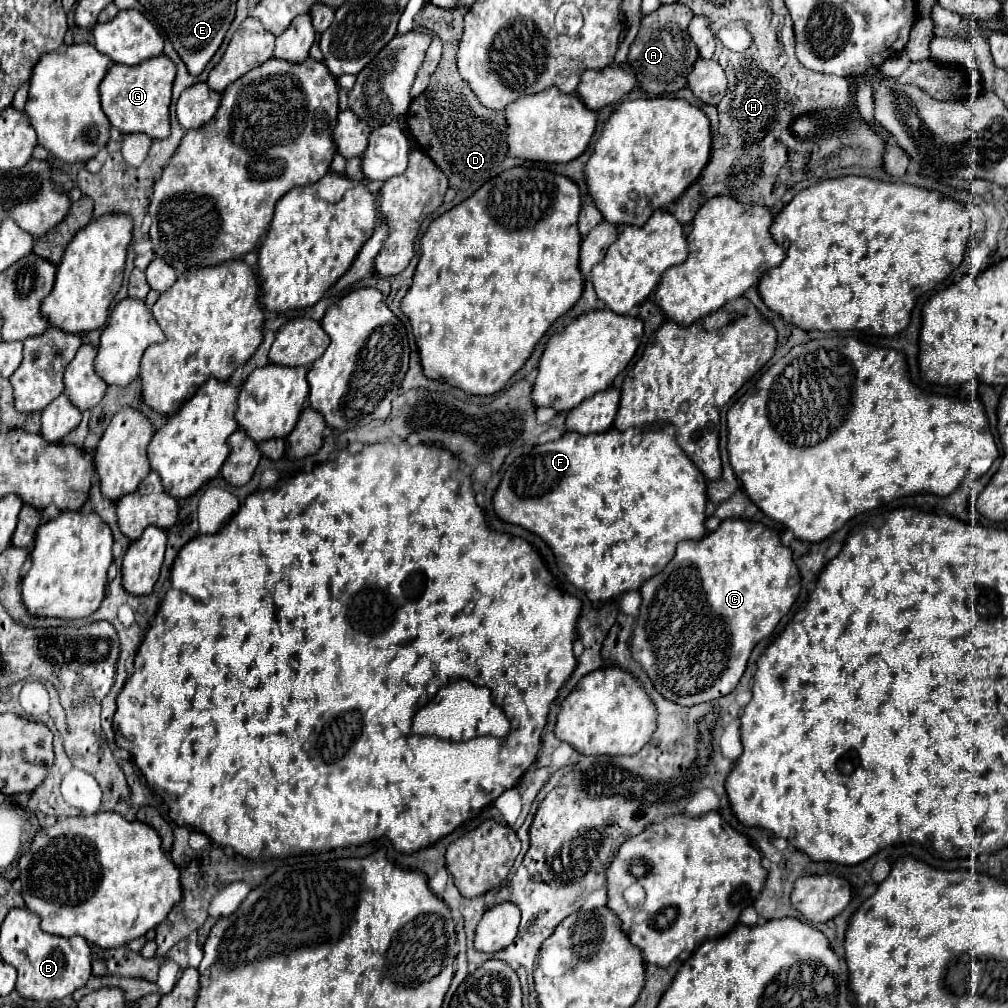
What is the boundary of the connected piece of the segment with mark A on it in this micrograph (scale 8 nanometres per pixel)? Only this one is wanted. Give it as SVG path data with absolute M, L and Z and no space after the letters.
M671 3L661 5L657 11L641 19L641 27L637 33L637 39L633 41L627 63L637 75L639 87L649 95L663 95L663 93L675 93L687 85L687 75L693 67L693 63L699 59L697 49L693 49L693 43L689 41L689 21L693 19L693 13L687 5Z

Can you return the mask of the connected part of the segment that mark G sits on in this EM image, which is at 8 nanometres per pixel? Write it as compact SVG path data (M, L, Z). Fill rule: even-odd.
M165 55L151 57L139 65L111 65L99 85L101 107L115 129L121 133L145 133L151 139L165 139L169 135L169 103L175 65Z

